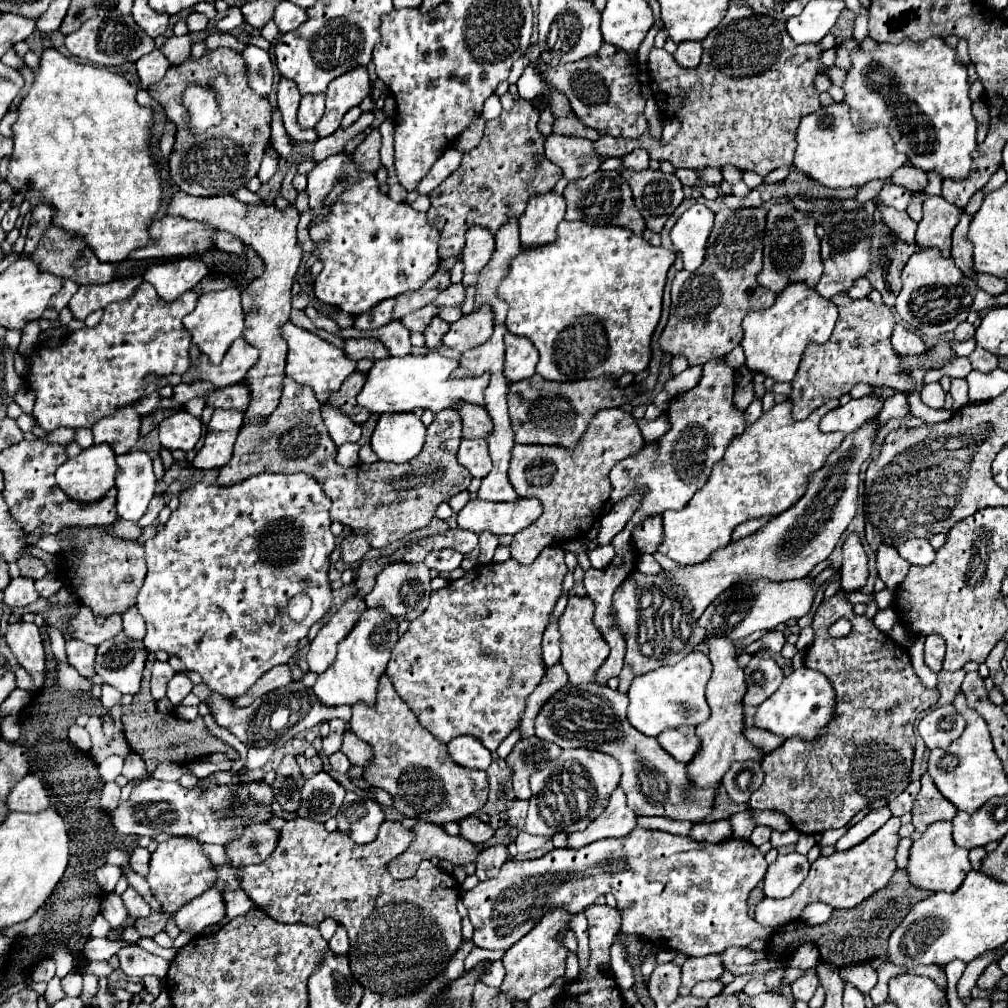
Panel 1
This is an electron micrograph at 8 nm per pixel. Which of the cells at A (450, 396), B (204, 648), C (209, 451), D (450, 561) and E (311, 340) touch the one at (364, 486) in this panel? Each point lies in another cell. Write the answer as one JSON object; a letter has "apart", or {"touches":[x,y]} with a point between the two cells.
{"A":{"touches":[445,408]},"B":{"touches":[287,473]},"C":{"touches":[233,445]},"D":"apart","E":{"touches":[309,387]}}

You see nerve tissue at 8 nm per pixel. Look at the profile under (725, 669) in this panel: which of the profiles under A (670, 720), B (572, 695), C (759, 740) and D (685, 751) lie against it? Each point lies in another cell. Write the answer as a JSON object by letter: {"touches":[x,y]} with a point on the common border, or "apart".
{"A":{"touches":[705,692]},"B":{"touches":[692,785]},"C":{"touches":[751,743]},"D":{"touches":[698,745]}}

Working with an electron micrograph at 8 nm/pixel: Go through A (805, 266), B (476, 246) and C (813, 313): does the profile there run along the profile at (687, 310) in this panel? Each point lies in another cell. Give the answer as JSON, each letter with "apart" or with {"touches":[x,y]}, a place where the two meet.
{"A":{"touches":[762,256]},"B":"apart","C":{"touches":[754,311]}}

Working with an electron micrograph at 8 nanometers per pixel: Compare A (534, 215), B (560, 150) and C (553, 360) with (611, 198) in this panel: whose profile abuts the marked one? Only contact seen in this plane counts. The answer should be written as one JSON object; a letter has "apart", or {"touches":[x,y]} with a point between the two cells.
{"A":{"touches":[566,205]},"B":{"touches":[585,176]},"C":{"touches":[604,225]}}

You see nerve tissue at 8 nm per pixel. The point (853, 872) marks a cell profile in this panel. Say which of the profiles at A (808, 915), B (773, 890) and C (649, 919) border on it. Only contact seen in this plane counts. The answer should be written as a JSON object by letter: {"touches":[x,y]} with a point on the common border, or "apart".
{"A":{"touches":[815,902]},"B":{"touches":[795,888]},"C":{"touches":[763,925]}}

